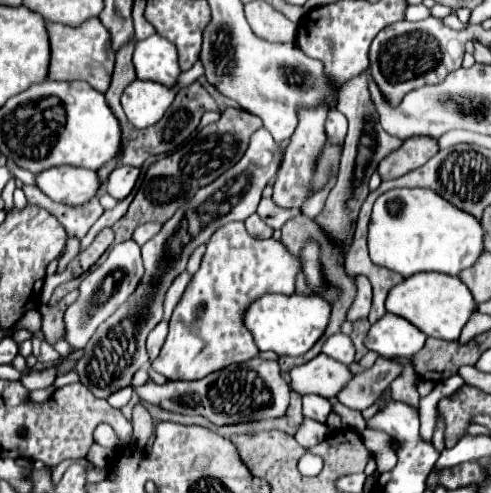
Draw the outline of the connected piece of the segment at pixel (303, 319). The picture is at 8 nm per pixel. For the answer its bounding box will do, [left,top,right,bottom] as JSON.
[244,293,330,355]

